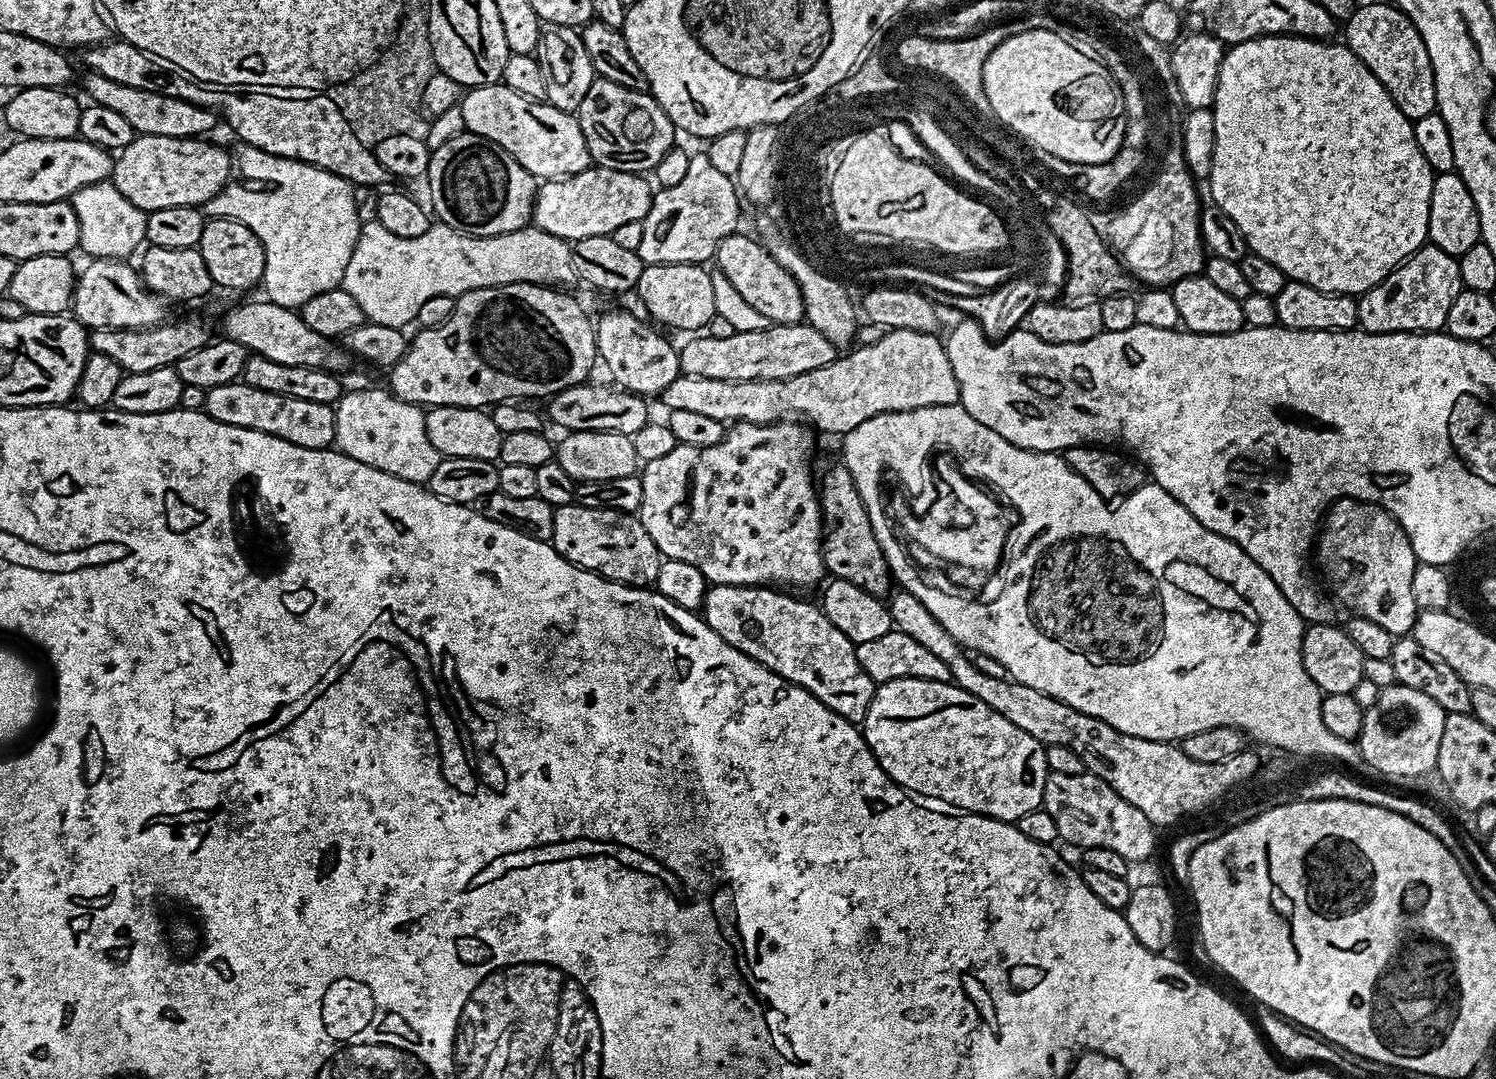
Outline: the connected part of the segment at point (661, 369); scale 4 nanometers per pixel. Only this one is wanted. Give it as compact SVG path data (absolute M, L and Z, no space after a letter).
M608 312L601 320L595 321L594 327L596 329L596 355L602 368L604 364L605 370L612 375L611 383L625 392L635 392L638 396L648 398L651 397L651 392L659 393L670 382L674 382L674 378L681 375L681 370L677 345L675 343L672 345L663 336L665 335L663 331L657 330L647 319L644 320L639 320L632 312Z

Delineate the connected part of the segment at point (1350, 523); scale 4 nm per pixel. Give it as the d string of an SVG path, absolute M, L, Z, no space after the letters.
M1340 497L1329 505L1321 519L1314 544L1314 560L1328 582L1333 597L1350 610L1355 617L1370 620L1386 629L1393 637L1409 635L1418 615L1411 593L1414 570L1418 563L1409 536L1397 520L1383 507L1368 501Z

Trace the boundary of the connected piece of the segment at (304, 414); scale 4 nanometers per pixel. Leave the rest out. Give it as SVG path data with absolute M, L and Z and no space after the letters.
M243 382L207 389L203 411L218 422L226 422L226 426L265 432L274 438L294 442L294 446L332 448L336 443L336 410L333 405L290 398L286 394L270 394L270 390L258 390Z

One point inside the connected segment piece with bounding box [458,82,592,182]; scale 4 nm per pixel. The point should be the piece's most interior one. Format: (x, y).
(547, 142)

